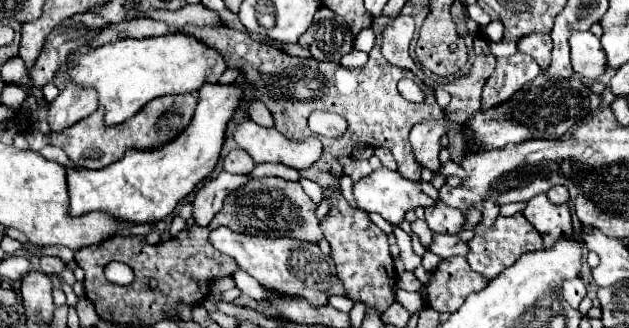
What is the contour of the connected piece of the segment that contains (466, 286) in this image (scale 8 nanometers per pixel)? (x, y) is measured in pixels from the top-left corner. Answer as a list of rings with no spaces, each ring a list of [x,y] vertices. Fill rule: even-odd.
[[[463,256],[445,258],[423,286],[425,306],[435,312],[455,312],[471,292],[485,288],[489,280],[479,276]]]

